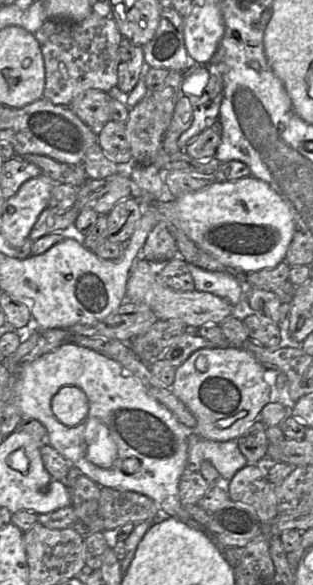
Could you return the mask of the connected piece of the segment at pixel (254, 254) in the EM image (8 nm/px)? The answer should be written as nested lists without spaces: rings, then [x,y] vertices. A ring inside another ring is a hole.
[[[132,163],[126,170],[141,190],[159,202],[175,202],[177,219],[186,235],[203,251],[229,270],[252,273],[274,268],[285,261],[295,231],[295,219],[284,200],[271,186],[253,176],[226,182],[213,181],[209,186],[175,197],[153,164]]]

